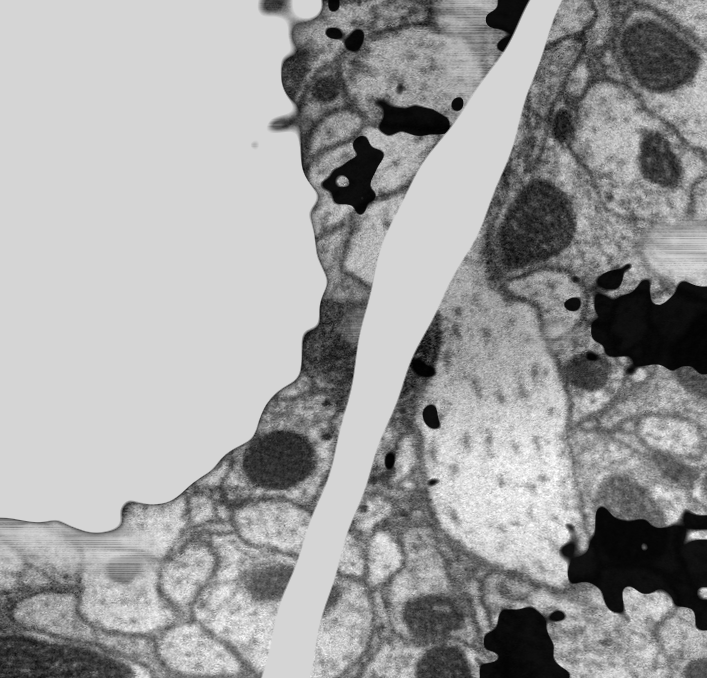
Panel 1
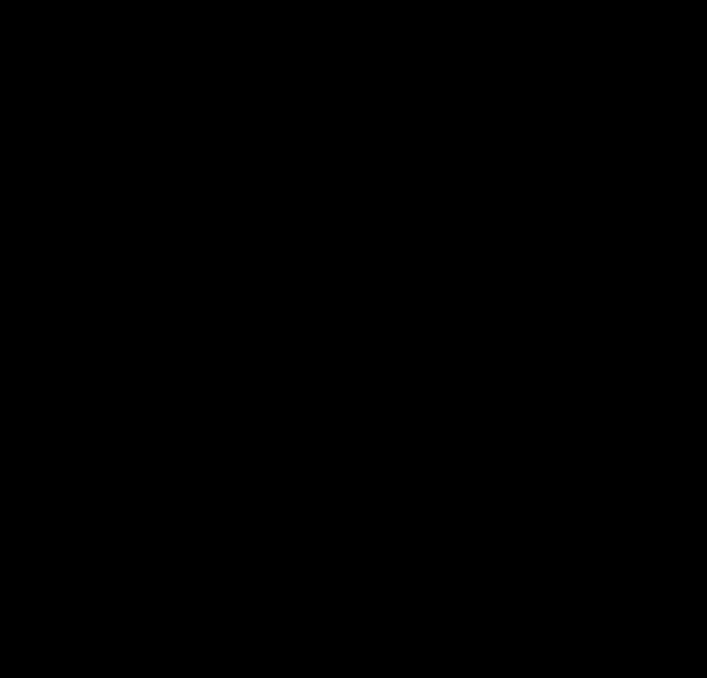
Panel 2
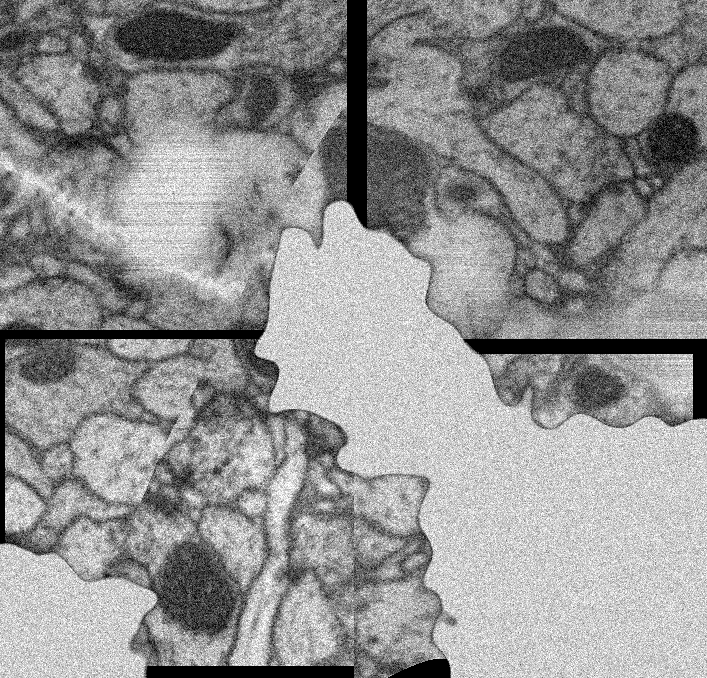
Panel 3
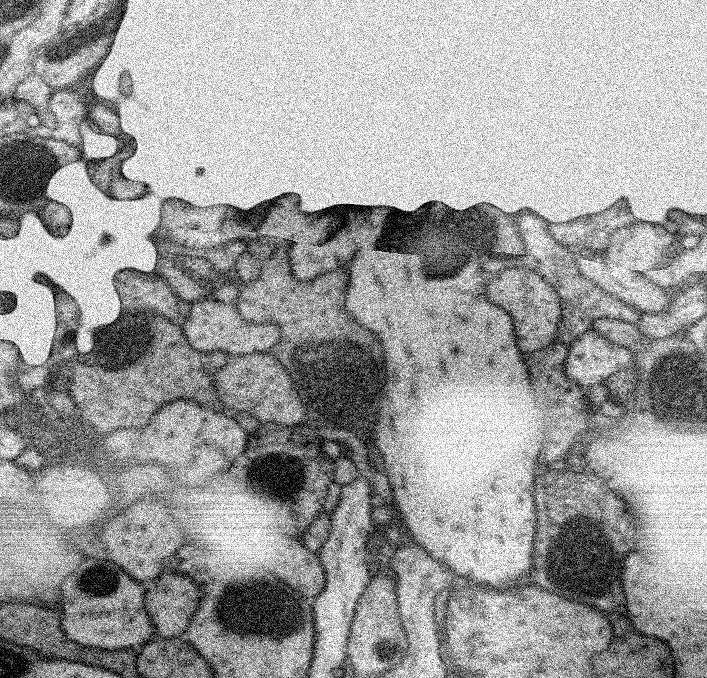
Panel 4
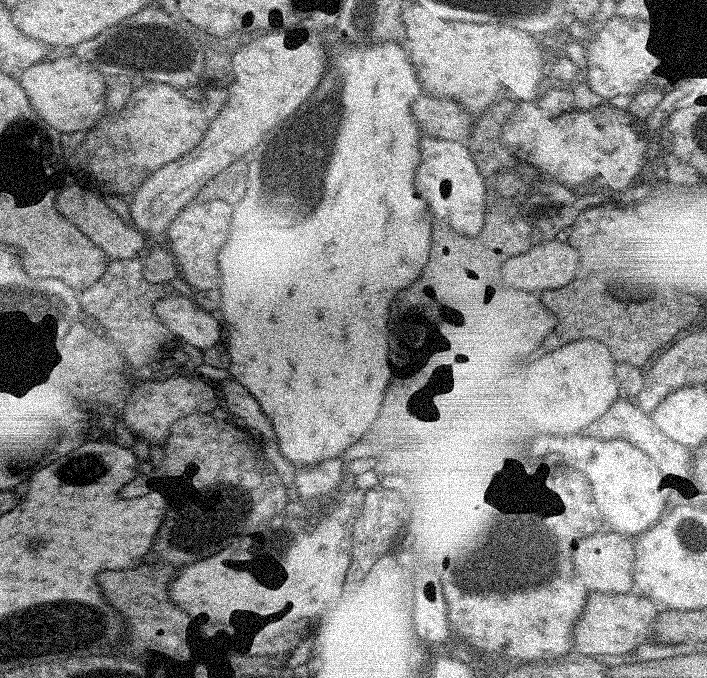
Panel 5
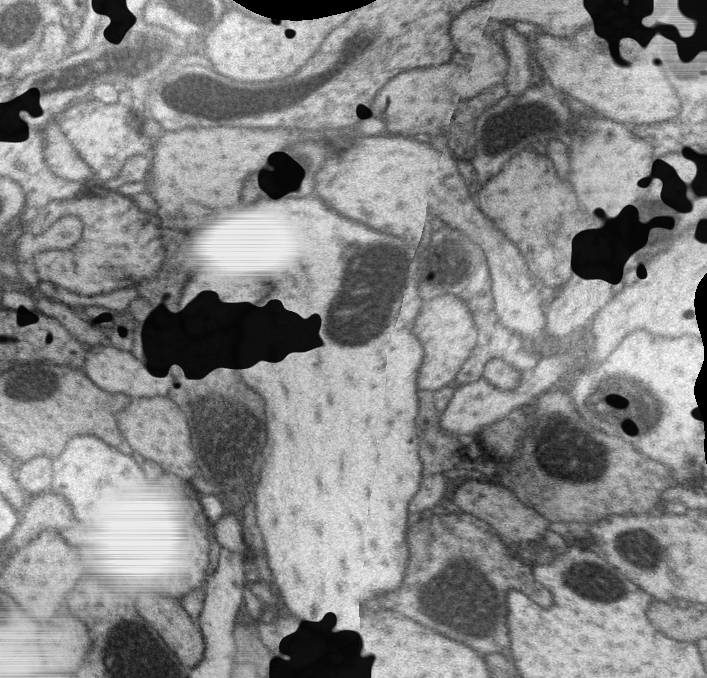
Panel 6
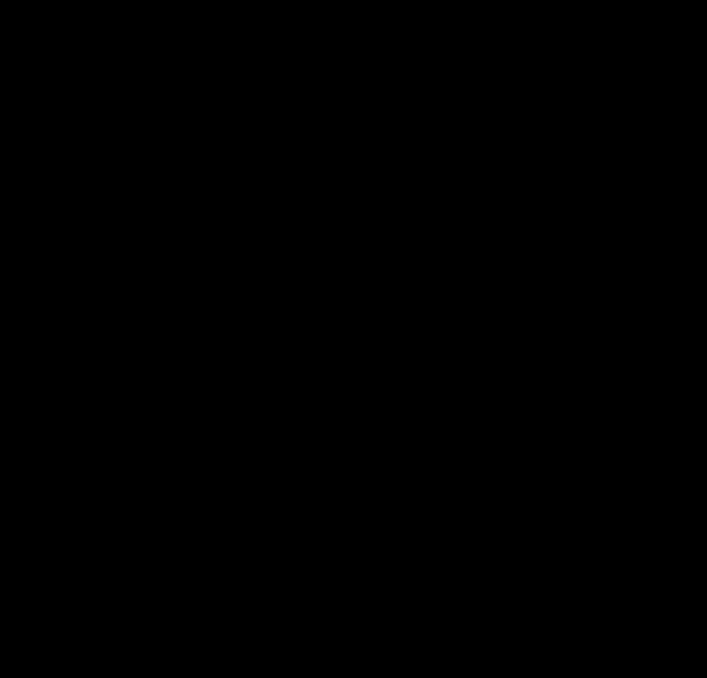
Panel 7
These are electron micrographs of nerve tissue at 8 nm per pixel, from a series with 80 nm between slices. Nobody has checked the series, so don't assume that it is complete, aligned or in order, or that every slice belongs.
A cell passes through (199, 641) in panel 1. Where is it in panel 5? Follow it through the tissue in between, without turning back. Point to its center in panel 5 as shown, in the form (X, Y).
(616, 623)

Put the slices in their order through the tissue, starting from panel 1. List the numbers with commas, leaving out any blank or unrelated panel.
1, 4, 6, 3, 5

